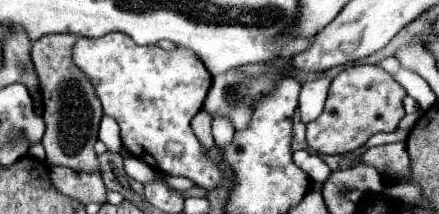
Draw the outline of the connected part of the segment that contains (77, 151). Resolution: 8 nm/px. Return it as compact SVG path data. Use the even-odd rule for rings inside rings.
M71 33L45 35L33 43L31 59L41 79L41 89L43 89L45 161L51 166L71 167L75 171L89 173L89 171L99 169L99 161L97 161L97 153L93 145L97 141L97 129L99 129L103 111L95 95L95 89L87 81L87 77L73 65L71 51L73 51L75 41L77 37Z

